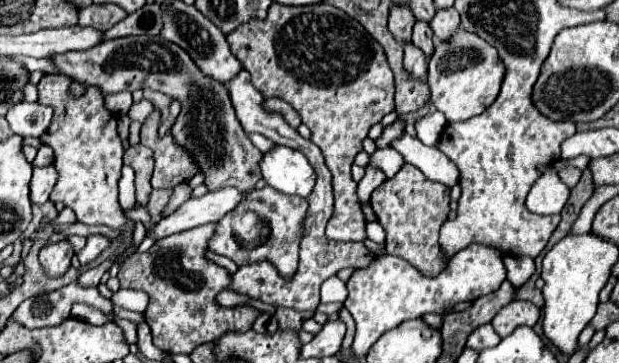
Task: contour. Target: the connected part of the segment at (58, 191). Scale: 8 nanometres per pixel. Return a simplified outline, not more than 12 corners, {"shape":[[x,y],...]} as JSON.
{"shape":[[40,79],[54,109],[42,143],[54,151],[50,201],[132,245],[118,203],[122,141],[100,87],[70,93]]}

